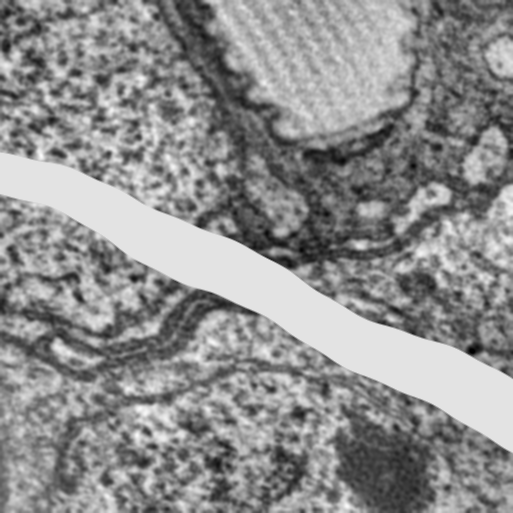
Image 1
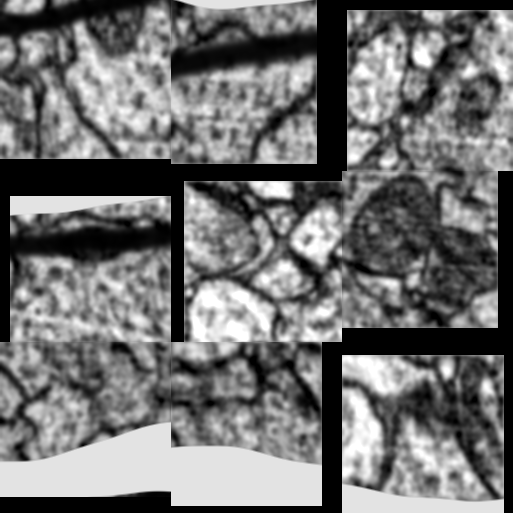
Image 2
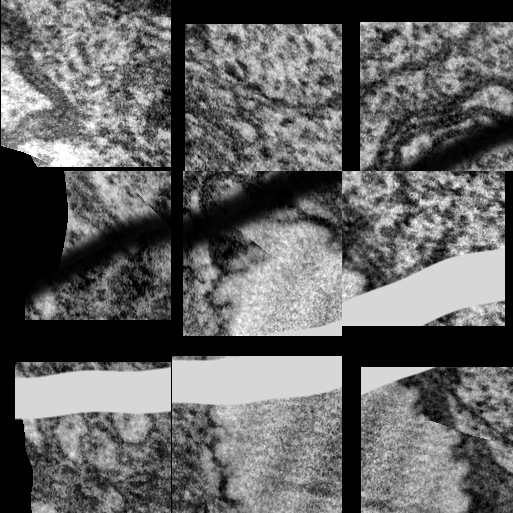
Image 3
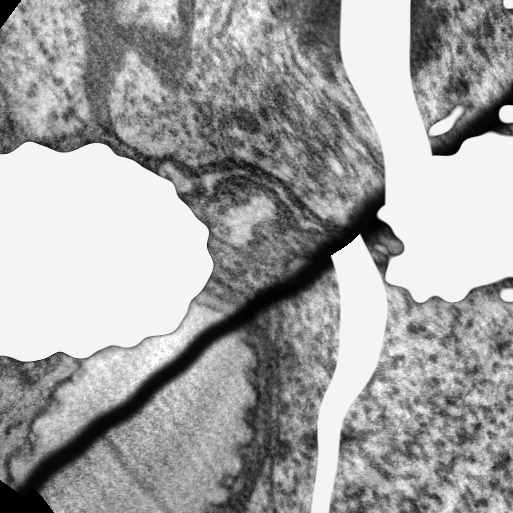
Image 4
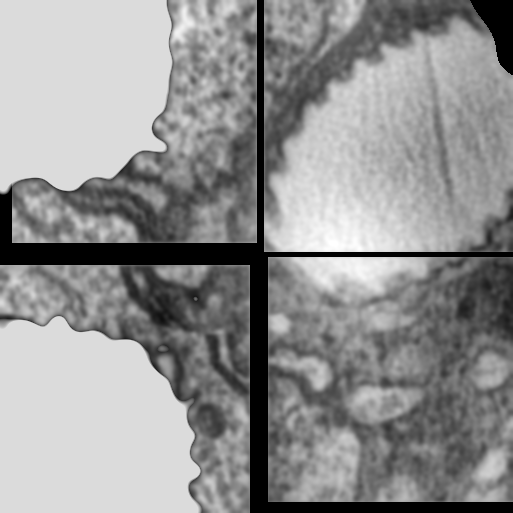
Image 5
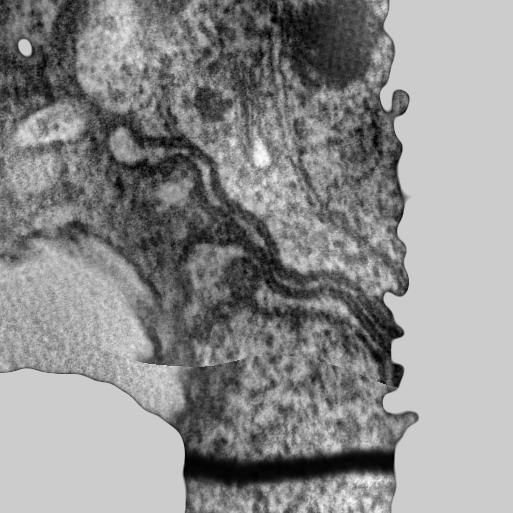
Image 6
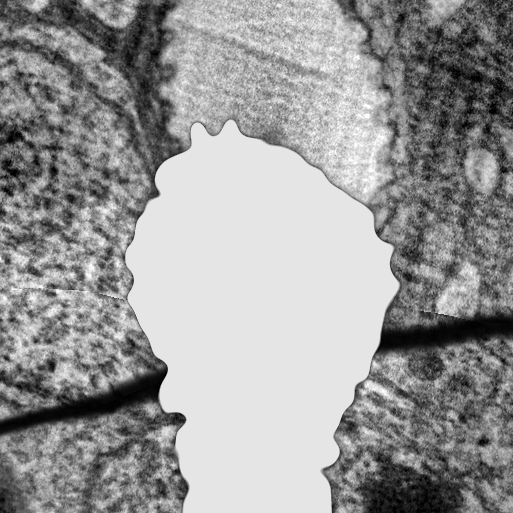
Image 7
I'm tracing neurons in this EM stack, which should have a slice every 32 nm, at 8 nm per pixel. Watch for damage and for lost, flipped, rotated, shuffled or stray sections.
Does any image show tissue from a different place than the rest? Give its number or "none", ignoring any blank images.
2

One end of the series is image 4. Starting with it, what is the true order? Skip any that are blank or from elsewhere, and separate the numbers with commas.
4, 3, 6, 5, 1, 7

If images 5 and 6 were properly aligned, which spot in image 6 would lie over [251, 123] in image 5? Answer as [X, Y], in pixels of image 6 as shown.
[223, 410]

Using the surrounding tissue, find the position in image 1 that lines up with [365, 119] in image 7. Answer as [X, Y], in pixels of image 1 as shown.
[390, 0]

